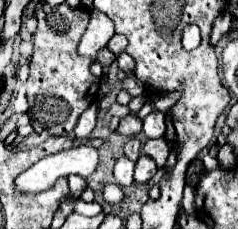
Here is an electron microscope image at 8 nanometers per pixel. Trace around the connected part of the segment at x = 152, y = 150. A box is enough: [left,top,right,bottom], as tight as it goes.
[143,137,171,169]

